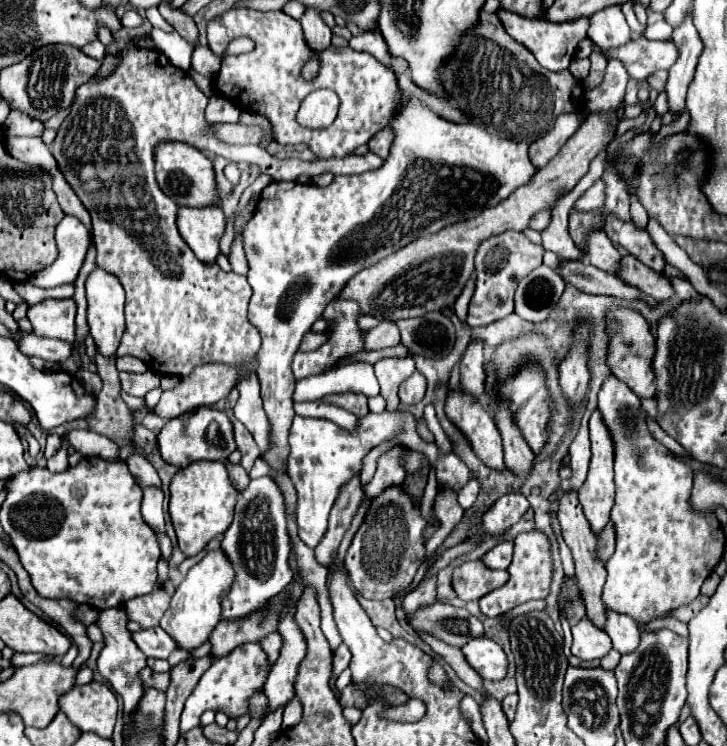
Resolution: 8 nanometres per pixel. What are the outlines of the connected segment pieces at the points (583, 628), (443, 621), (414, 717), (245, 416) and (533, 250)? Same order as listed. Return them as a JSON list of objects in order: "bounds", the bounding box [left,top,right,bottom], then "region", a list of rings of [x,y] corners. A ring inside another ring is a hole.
[{"bounds":[572,618,612,660],"region":[[[586,618],[572,628],[572,636],[574,636],[572,654],[578,656],[580,660],[600,660],[612,650],[610,636],[604,630],[596,628]]]},{"bounds":[410,602,484,646],"region":[[[440,602],[432,608],[420,608],[420,612],[412,616],[410,624],[414,628],[426,628],[426,632],[432,632],[452,646],[464,646],[468,640],[484,634],[482,622],[468,610]]]},{"bounds":[381,700,426,722],"region":[[[408,700],[400,706],[384,711],[381,717],[398,722],[418,722],[424,714],[426,714],[426,706],[422,700]]]},{"bounds":[234,376,268,452],"region":[[[248,376],[246,380],[238,380],[236,388],[240,390],[240,400],[234,406],[234,416],[250,430],[264,452],[268,446],[268,420],[264,416],[264,408],[260,408],[260,384],[256,376]]]},{"bounds":[468,232,544,326],"region":[[[502,232],[480,244],[476,254],[476,292],[468,310],[468,326],[486,326],[514,312],[514,292],[520,278],[542,264],[544,246],[530,242],[522,232]]]}]

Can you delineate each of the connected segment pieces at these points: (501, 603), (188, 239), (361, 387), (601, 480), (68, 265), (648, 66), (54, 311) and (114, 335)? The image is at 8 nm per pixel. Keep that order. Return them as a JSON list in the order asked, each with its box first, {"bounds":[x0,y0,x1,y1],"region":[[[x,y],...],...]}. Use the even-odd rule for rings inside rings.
[{"bounds":[480,530,552,618],"region":[[[528,530],[520,532],[514,540],[514,560],[508,568],[510,580],[504,588],[498,588],[496,592],[490,592],[484,600],[480,600],[480,610],[488,618],[498,618],[504,612],[516,608],[518,604],[524,604],[532,598],[546,598],[550,592],[552,582],[552,556],[550,556],[550,540],[540,530]]]},{"bounds":[178,208,226,264],"region":[[[178,208],[178,228],[184,236],[184,242],[192,248],[192,252],[198,256],[204,264],[216,264],[216,258],[220,254],[220,238],[226,230],[226,216],[220,208],[204,208],[204,212],[196,212],[196,208]]]},{"bounds":[292,362,380,402],"region":[[[348,362],[318,376],[308,376],[296,382],[292,400],[312,402],[340,392],[362,392],[366,396],[378,396],[380,386],[374,376],[372,364]]]},{"bounds":[578,412,614,536],"region":[[[594,412],[590,418],[590,440],[592,440],[592,460],[588,478],[578,490],[578,500],[584,510],[584,516],[592,528],[592,532],[598,536],[602,528],[610,520],[610,510],[614,506],[614,480],[612,480],[612,438],[608,436],[608,428],[604,428],[604,422],[600,420],[600,414]]]},{"bounds":[30,216,90,288],"region":[[[64,216],[56,228],[56,242],[60,254],[54,264],[32,276],[30,282],[34,286],[54,288],[60,284],[74,284],[74,280],[78,278],[86,250],[90,246],[88,228],[78,218]]]},{"bounds":[602,36,676,80],"region":[[[644,36],[626,42],[620,48],[602,50],[606,60],[620,60],[634,80],[646,80],[656,70],[668,70],[676,60],[676,46],[672,42],[654,42]]]},{"bounds":[28,298,76,344],"region":[[[72,298],[66,300],[42,300],[28,308],[28,320],[34,332],[42,338],[56,338],[68,344],[74,344],[74,318],[76,318],[76,302]]]},{"bounds":[86,268,126,358],"region":[[[96,268],[88,282],[86,282],[86,298],[88,298],[88,324],[90,324],[90,334],[98,346],[98,352],[104,358],[114,358],[116,350],[120,346],[120,338],[124,334],[126,322],[124,322],[124,288],[120,282],[104,272],[102,268]]]}]

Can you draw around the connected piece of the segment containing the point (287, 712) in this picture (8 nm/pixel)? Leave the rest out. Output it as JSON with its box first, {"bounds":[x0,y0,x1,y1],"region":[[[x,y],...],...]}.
{"bounds":[282,696,302,728],"region":[[[294,696],[294,698],[286,704],[286,708],[284,708],[282,728],[292,728],[292,726],[296,726],[300,720],[302,720],[302,704],[300,704],[300,698]]]}

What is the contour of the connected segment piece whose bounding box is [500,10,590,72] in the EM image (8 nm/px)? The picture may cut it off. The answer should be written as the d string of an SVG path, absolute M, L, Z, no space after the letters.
M500 12L500 20L504 20L504 28L506 32L516 40L520 42L522 46L526 46L530 52L534 52L534 58L540 62L542 68L546 70L552 70L552 72L558 72L558 70L564 70L570 66L574 54L576 54L576 48L578 48L578 42L582 38L586 38L586 32L588 32L588 18L580 18L580 20L570 20L568 24L552 24L548 20L532 20L532 18L524 18L520 14L514 14L514 12Z

